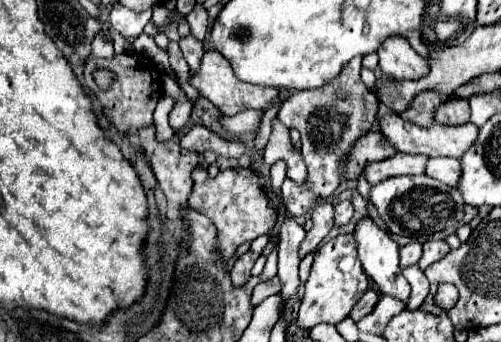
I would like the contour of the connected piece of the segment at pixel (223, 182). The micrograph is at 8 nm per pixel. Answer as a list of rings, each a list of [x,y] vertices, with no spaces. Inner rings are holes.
[[[194,169],[192,177],[194,187],[188,197],[188,205],[194,211],[204,213],[218,229],[218,253],[224,263],[230,261],[238,245],[250,243],[274,227],[276,211],[266,201],[266,195],[260,189],[260,179],[252,169],[224,169],[216,179],[208,179],[204,169]]]

